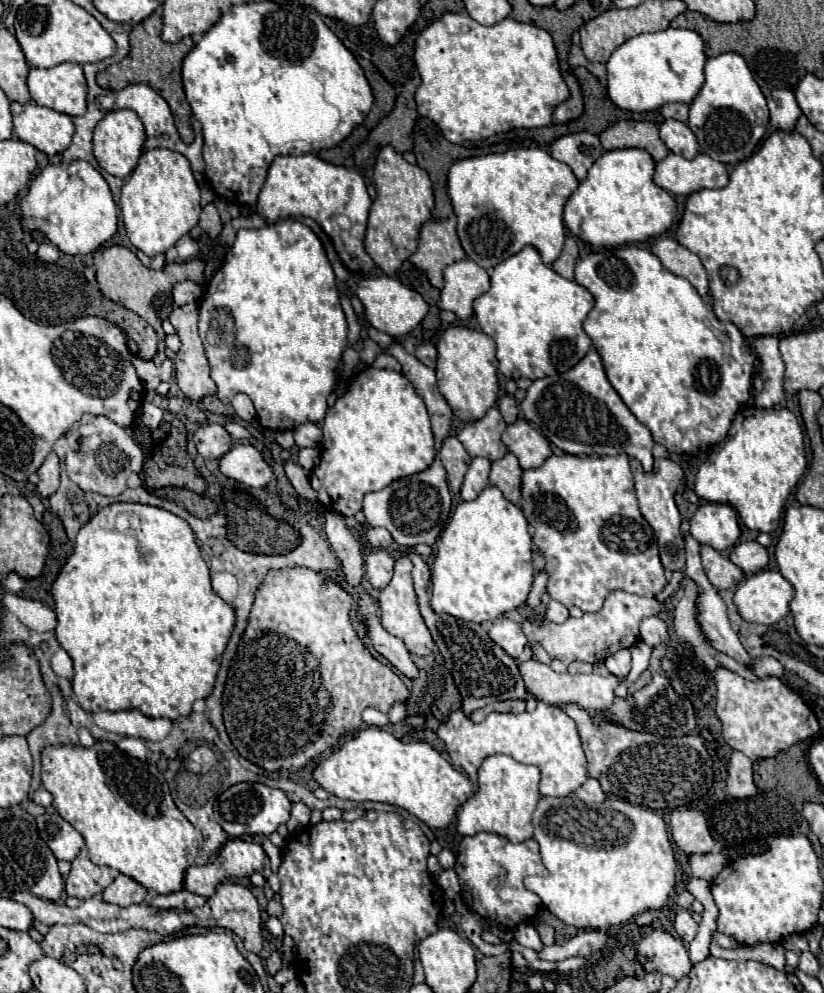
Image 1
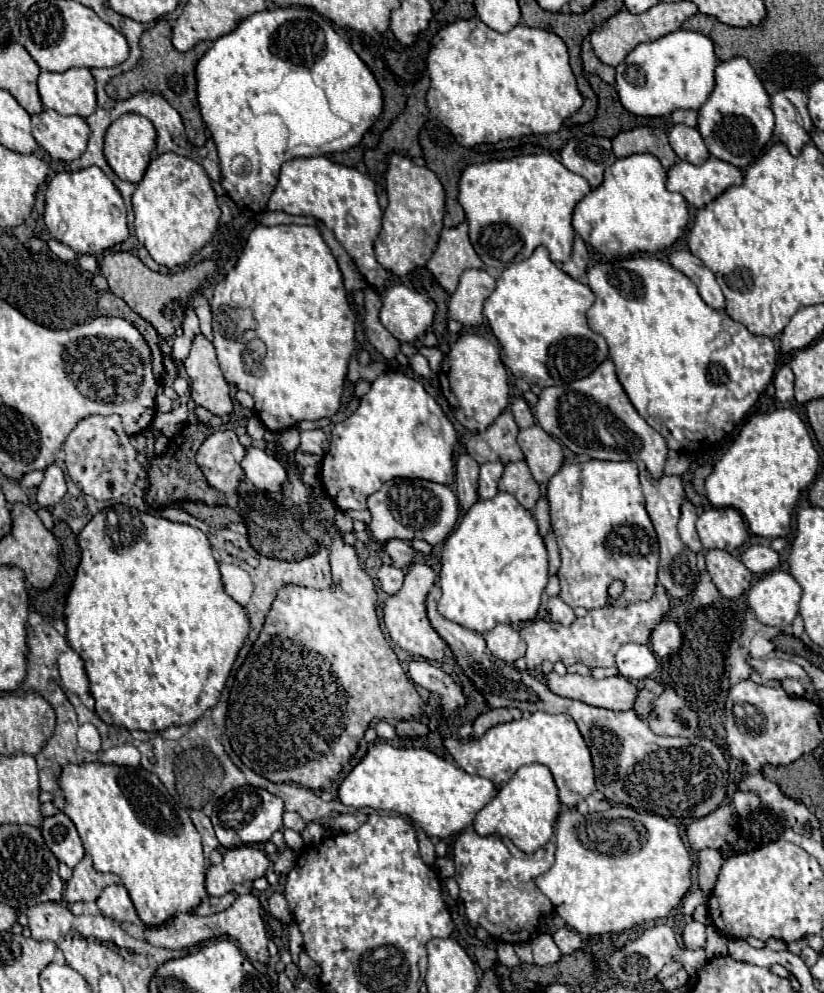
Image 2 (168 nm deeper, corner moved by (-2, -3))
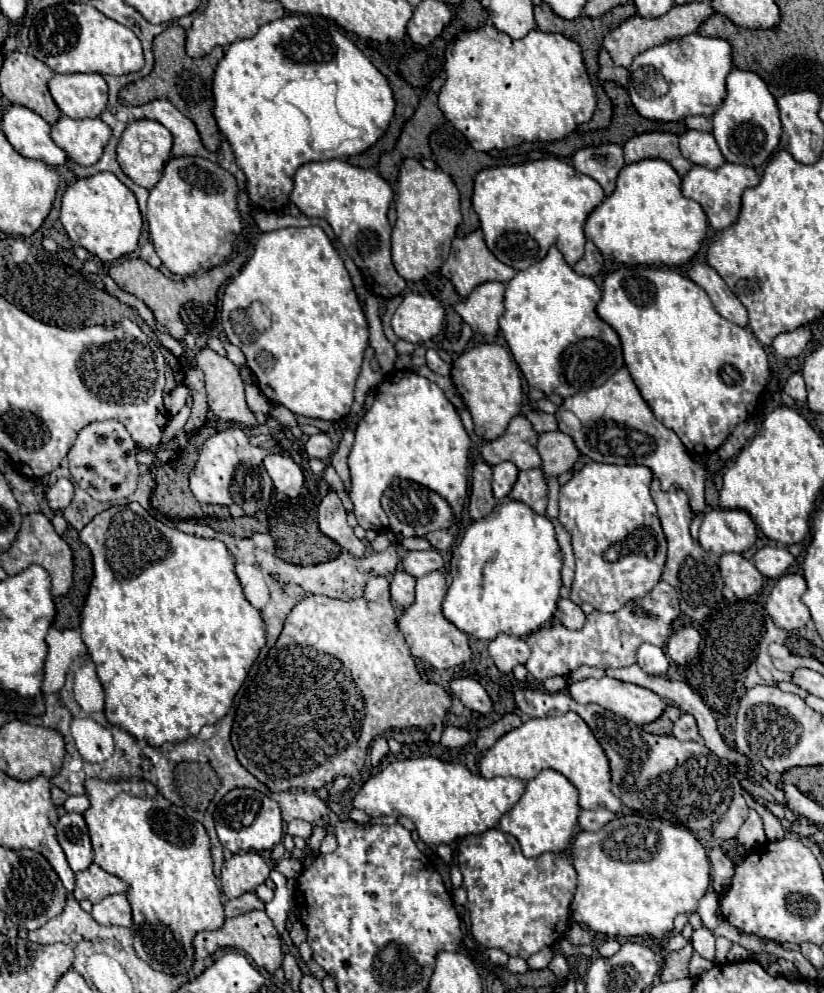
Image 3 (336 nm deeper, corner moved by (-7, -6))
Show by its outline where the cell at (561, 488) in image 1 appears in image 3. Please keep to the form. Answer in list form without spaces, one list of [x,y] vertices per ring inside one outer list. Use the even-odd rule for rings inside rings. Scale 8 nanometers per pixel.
[[[590,462],[560,486],[558,520],[572,538],[576,556],[576,576],[570,588],[570,600],[578,606],[592,604],[600,612],[618,612],[628,600],[642,600],[660,582],[666,562],[666,538],[650,498],[652,472],[646,466],[614,466]]]

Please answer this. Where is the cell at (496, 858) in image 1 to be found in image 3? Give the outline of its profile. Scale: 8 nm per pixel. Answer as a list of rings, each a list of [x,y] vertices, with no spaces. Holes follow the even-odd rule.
[[[496,828],[482,834],[464,836],[458,844],[458,866],[462,870],[462,886],[468,892],[466,908],[470,912],[472,936],[486,948],[500,948],[508,956],[528,958],[542,948],[548,948],[564,938],[570,916],[568,906],[576,890],[576,872],[570,858],[564,852],[546,852],[538,858],[526,858],[514,836],[508,836]]]

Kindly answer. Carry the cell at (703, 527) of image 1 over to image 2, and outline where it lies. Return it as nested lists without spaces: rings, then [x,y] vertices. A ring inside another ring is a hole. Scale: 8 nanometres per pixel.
[[[733,507],[707,509],[697,519],[697,533],[705,549],[723,549],[733,553],[749,537],[741,513]]]

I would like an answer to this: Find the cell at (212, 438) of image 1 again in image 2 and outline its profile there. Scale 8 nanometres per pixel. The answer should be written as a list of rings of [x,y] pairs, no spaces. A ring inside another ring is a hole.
[[[217,431],[209,435],[203,445],[195,453],[195,461],[199,469],[203,471],[207,483],[225,493],[235,495],[239,489],[239,483],[245,479],[241,461],[245,457],[245,447],[239,443],[235,431]],[[233,443],[233,449],[231,449]],[[233,451],[233,457],[231,457]],[[233,463],[233,471],[231,471]]]

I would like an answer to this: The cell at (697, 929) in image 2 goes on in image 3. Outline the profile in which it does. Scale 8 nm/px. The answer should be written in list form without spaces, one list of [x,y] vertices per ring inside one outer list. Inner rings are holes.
[[[698,928],[694,930],[692,934],[692,946],[694,950],[704,958],[704,960],[710,960],[710,962],[716,962],[716,956],[714,956],[714,936],[708,928]]]

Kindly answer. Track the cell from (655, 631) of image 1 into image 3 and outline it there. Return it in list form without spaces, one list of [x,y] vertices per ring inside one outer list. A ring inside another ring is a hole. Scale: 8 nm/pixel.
[[[680,628],[674,634],[670,634],[666,642],[666,654],[676,662],[676,664],[686,664],[690,662],[698,650],[700,650],[700,634],[694,628]]]

